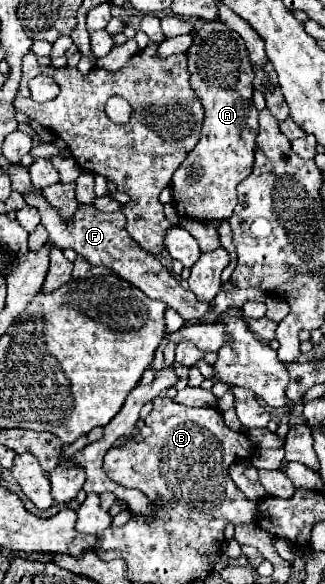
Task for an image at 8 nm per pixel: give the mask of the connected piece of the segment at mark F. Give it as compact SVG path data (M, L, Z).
M32 191L32 193L24 193L22 197L24 197L24 201L28 205L32 205L32 207L36 207L40 211L42 225L46 227L46 231L50 235L50 241L54 245L58 245L60 249L66 249L66 247L74 249L78 255L82 255L92 265L110 267L118 277L122 277L128 283L132 283L134 287L142 289L148 297L160 299L168 307L176 309L186 321L202 321L204 319L210 305L200 303L190 289L184 291L182 285L178 283L178 279L154 255L140 249L136 245L136 241L132 241L128 237L128 233L126 233L126 217L120 211L102 213L94 205L80 205L78 211L74 213L74 221L66 221L64 217L58 215L58 211L54 207L48 205L48 201L42 197L42 193Z

